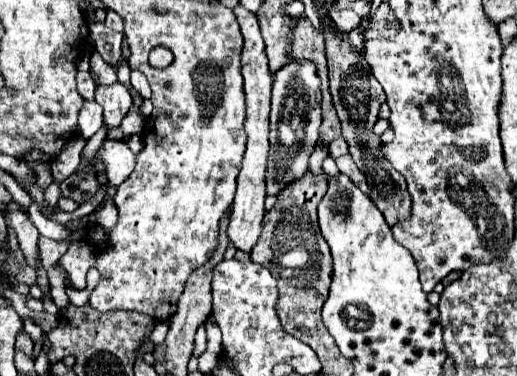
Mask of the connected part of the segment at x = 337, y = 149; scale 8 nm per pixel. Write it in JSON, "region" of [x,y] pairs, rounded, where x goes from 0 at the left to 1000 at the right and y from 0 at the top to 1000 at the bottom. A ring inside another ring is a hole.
{"region":[[[663,362],[648,367],[648,378],[636,388],[636,410],[640,410],[644,426],[656,420],[656,415],[663,415],[663,410],[675,410],[675,399],[671,399],[671,378],[667,378]]]}

